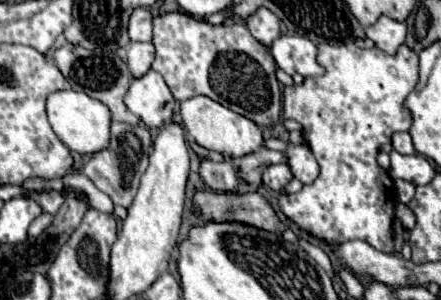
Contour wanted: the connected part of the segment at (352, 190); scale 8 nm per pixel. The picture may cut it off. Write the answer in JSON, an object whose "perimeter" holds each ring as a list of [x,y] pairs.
{"perimeter":[[[343,42],[339,46],[317,44],[317,62],[325,68],[325,74],[307,76],[301,84],[285,86],[281,116],[301,124],[305,142],[317,158],[321,174],[313,184],[303,186],[297,194],[281,194],[279,206],[289,220],[323,244],[363,240],[379,252],[393,252],[391,222],[395,216],[397,196],[393,190],[393,178],[377,164],[377,152],[381,144],[391,140],[393,132],[409,130],[411,126],[411,116],[403,108],[403,100],[419,80],[417,54],[405,44],[401,44],[393,56],[377,46],[371,50],[361,50],[353,42]]]}

